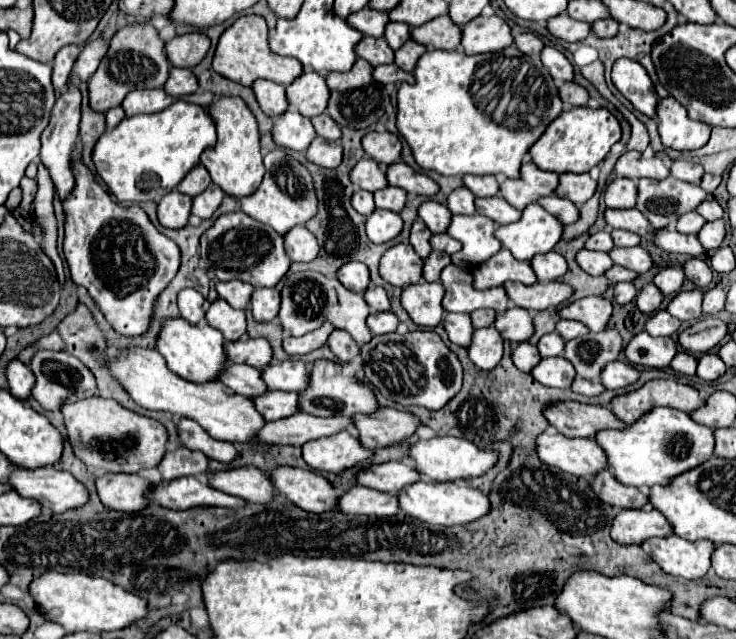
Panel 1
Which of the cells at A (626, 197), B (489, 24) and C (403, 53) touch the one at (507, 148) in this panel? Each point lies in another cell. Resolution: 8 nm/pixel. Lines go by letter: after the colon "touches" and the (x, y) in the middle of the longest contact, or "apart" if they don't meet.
A: apart
B: touches (486, 52)
C: touches (416, 62)

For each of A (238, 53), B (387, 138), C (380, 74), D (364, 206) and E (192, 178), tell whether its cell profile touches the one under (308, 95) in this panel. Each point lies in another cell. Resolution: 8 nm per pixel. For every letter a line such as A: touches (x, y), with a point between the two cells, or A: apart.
A: touches (295, 77)
B: apart
C: apart
D: apart
E: apart

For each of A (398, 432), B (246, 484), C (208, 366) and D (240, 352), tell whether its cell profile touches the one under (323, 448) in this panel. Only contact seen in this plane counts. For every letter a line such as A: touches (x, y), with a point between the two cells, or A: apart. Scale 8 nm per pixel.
A: touches (359, 441)
B: apart
C: apart
D: apart

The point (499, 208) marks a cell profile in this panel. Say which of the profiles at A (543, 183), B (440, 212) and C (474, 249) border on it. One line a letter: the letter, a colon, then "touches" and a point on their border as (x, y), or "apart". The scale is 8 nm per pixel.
A: touches (509, 202)
B: apart
C: touches (486, 217)

